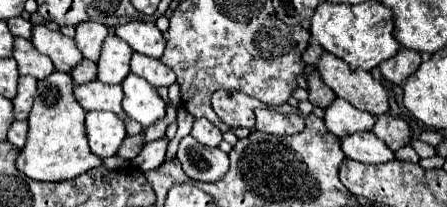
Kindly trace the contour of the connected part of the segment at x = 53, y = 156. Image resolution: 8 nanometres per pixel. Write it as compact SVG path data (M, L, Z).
M53 72L51 76L43 78L37 82L37 96L33 100L33 108L29 112L29 132L27 132L27 142L19 152L17 158L17 170L21 170L27 178L31 180L41 180L41 182L63 182L63 180L73 180L81 176L83 172L103 166L103 160L97 158L91 150L89 144L85 142L85 110L77 104L73 98L73 80L65 72Z

